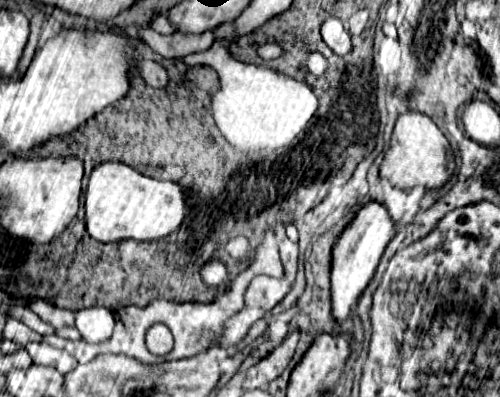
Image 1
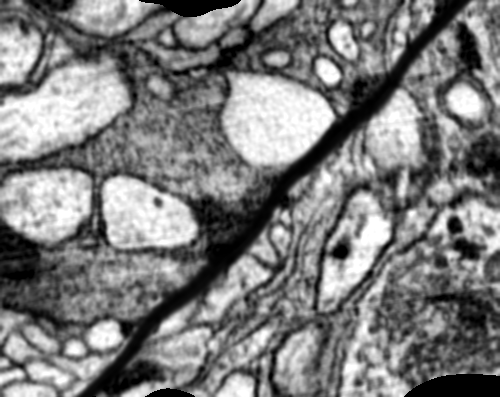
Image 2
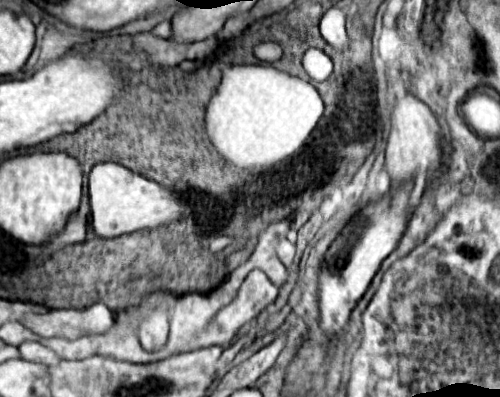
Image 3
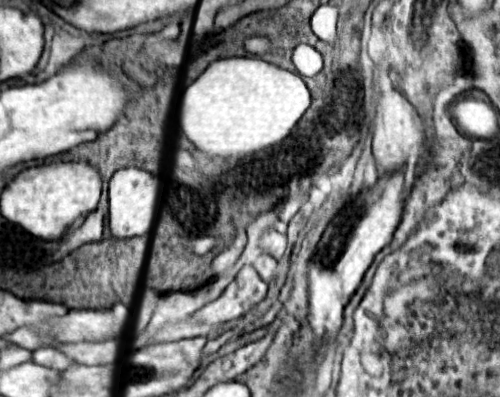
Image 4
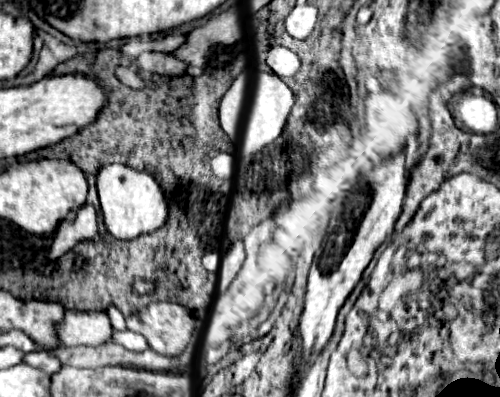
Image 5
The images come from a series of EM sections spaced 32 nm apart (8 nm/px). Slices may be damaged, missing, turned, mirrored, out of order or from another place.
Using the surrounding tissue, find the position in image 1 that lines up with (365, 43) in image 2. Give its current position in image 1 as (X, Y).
(355, 36)

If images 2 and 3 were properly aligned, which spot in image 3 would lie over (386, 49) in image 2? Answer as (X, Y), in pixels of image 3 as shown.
(376, 35)

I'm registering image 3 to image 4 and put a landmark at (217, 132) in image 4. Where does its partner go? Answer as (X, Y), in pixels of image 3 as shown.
(243, 147)

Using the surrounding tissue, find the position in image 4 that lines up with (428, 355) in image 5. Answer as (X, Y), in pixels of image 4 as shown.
(439, 364)

